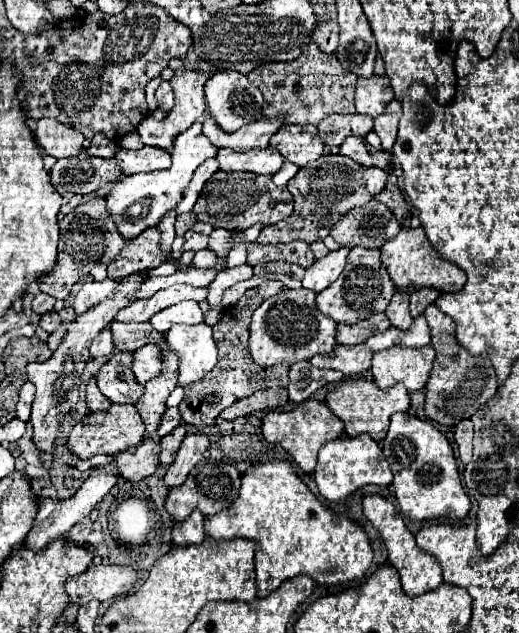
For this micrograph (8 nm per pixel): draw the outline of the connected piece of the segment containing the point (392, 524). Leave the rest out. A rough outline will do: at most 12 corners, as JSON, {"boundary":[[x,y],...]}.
{"boundary":[[368,494],[364,516],[380,530],[410,598],[442,584],[432,554],[386,498]]}

